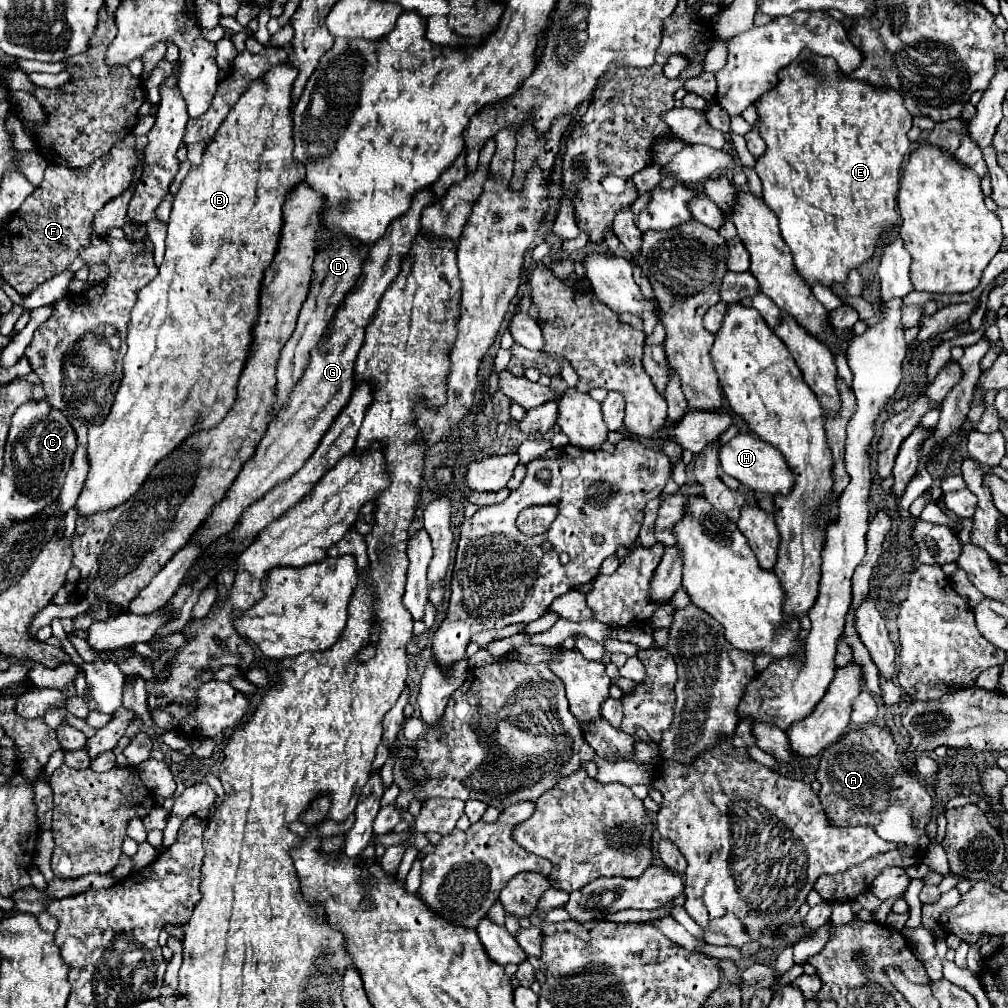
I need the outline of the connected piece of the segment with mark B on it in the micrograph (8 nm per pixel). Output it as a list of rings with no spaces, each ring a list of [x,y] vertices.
[[[288,63],[276,65],[262,79],[252,81],[248,91],[230,109],[228,117],[208,143],[202,163],[190,169],[176,193],[170,213],[166,255],[158,275],[138,291],[138,301],[128,323],[128,351],[124,355],[124,377],[106,421],[90,427],[88,459],[90,473],[78,497],[78,515],[110,511],[132,497],[142,481],[170,449],[198,429],[210,429],[228,413],[246,353],[250,351],[250,329],[258,319],[260,285],[278,249],[282,229],[282,205],[288,191],[306,177],[302,163],[294,161],[292,141],[292,83],[298,69]]]

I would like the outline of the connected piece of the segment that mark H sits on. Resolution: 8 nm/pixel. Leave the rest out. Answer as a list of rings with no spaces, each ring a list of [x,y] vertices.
[[[746,431],[738,433],[732,441],[720,447],[720,465],[728,475],[732,475],[742,485],[748,485],[754,491],[766,491],[770,495],[790,493],[794,485],[794,475],[790,473],[784,457],[772,445],[766,445],[762,439]]]

